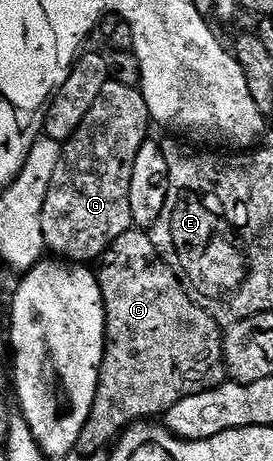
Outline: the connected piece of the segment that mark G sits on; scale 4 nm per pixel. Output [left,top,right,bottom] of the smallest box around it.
[42,81,150,265]

